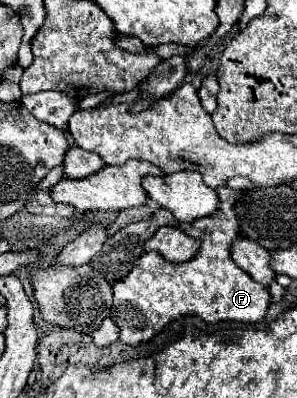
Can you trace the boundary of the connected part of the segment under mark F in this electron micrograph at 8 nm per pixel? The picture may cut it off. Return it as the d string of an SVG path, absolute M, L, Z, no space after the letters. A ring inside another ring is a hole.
M221 186L217 192L221 200L219 212L209 218L195 220L183 228L189 236L201 240L201 250L193 260L183 264L169 264L161 254L147 252L139 258L125 280L113 284L113 306L109 316L119 326L123 344L137 346L141 344L139 342L147 342L163 332L173 320L187 314L199 316L207 324L223 320L259 322L265 318L271 302L269 290L243 272L229 254L233 240L241 238L237 214L233 212L233 204L237 204L241 190Z

